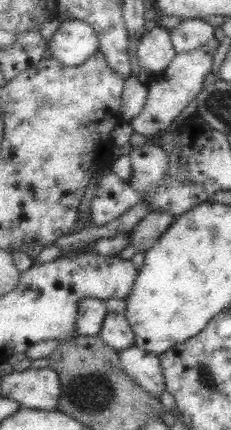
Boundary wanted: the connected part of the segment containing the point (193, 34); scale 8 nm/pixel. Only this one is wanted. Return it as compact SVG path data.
M184 19L169 30L169 39L176 54L197 50L214 40L214 27L203 19Z

